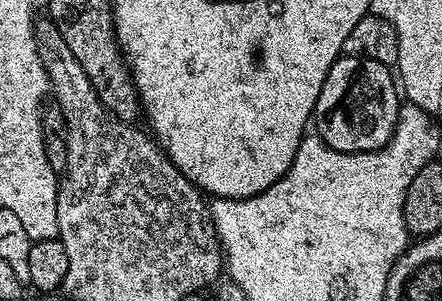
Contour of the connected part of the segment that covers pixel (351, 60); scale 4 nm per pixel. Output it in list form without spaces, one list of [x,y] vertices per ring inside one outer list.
[[[342,55],[332,65],[332,69],[328,69],[324,85],[320,89],[320,97],[312,116],[313,130],[319,139],[323,139],[329,147],[337,151],[356,153],[380,149],[394,132],[400,106],[398,95],[400,99],[400,87],[396,82],[395,72],[387,64],[366,59],[363,55]]]

